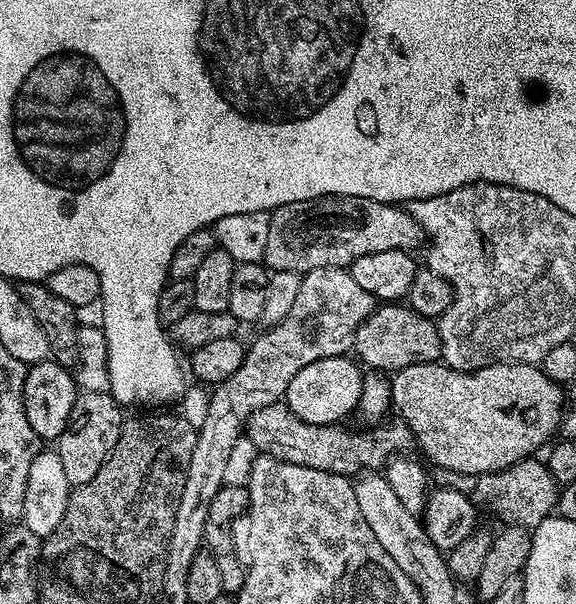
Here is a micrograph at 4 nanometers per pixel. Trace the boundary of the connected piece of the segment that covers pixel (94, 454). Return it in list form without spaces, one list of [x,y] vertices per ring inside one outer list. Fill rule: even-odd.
[[[92,391],[76,394],[71,419],[57,440],[61,465],[65,469],[65,477],[70,481],[72,488],[85,485],[93,481],[93,477],[97,477],[97,469],[101,469],[101,465],[111,456],[111,451],[117,445],[124,422],[124,408],[111,394]]]

